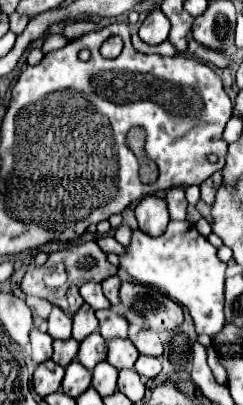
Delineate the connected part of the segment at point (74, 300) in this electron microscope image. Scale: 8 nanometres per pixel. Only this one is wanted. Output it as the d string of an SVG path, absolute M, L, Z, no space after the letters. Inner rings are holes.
M86 241L86 243L78 243L74 247L68 247L68 249L52 253L42 267L30 265L28 271L26 271L26 275L24 275L24 279L22 279L20 287L22 287L22 291L26 295L48 299L52 305L58 305L60 309L64 309L64 311L68 311L68 313L74 315L82 307L82 297L78 293L78 289L84 283L88 283L88 281L104 281L106 277L116 275L116 271L118 271L118 267L110 265L110 261L106 259L106 253L98 247L98 243L96 241ZM84 257L92 257L94 265L88 267L88 269L78 267L78 261L84 259Z

